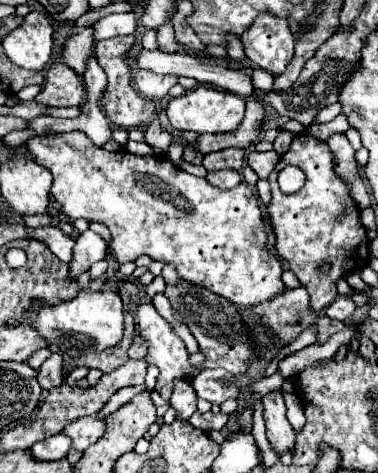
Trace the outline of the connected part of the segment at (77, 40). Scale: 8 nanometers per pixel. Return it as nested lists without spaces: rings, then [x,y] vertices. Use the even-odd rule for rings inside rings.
[[[91,27],[83,29],[81,33],[77,33],[75,37],[67,39],[63,45],[63,59],[65,63],[75,69],[77,75],[83,75],[85,71],[85,61],[91,57],[91,49],[93,49],[93,31]]]

